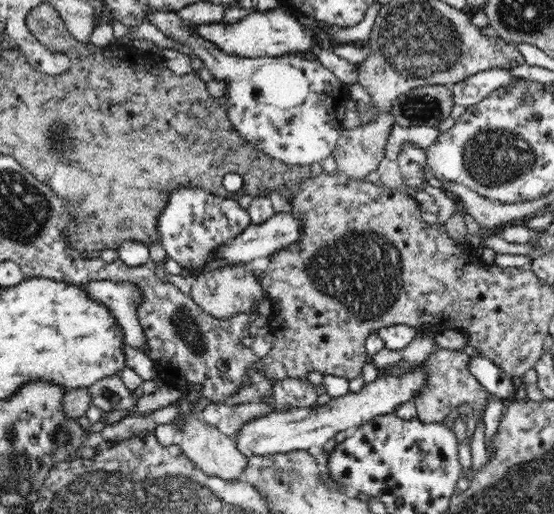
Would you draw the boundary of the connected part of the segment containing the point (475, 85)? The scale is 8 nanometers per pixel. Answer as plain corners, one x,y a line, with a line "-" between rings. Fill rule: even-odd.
489,69
475,73
475,76
451,85
454,104
463,105
465,108
475,105
497,88
509,87
518,79
505,69

